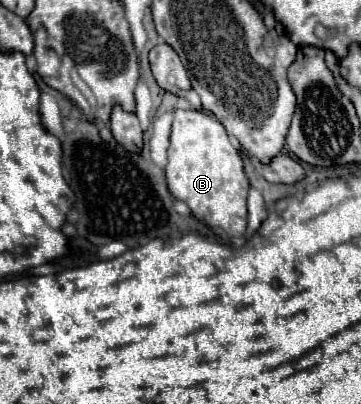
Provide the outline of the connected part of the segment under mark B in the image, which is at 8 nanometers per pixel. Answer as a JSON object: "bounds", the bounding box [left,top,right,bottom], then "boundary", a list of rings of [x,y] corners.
{"bounds":[166,110,248,236],"boundary":[[[196,110],[174,112],[166,180],[174,198],[186,202],[196,218],[210,226],[222,228],[228,236],[244,234],[248,216],[248,178],[236,146],[230,142],[224,126],[214,116]]]}

